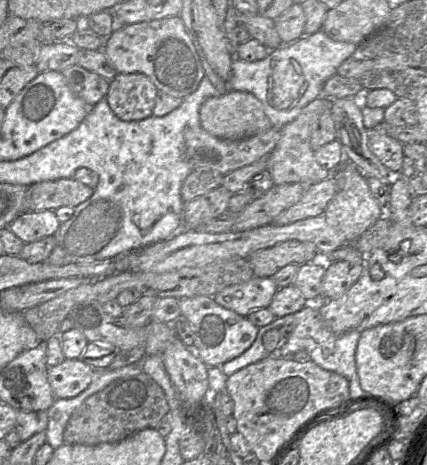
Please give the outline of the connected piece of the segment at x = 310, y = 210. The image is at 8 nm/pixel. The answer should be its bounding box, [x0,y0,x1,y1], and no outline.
[271,175,339,224]

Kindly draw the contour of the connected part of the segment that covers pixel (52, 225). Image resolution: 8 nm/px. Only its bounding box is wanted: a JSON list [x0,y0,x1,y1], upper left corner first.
[8,210,60,244]

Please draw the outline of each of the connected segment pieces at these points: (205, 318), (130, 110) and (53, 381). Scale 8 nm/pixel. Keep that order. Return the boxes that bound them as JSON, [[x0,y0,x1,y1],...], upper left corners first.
[[179,296,259,367],[106,73,157,122],[48,359,96,399]]

